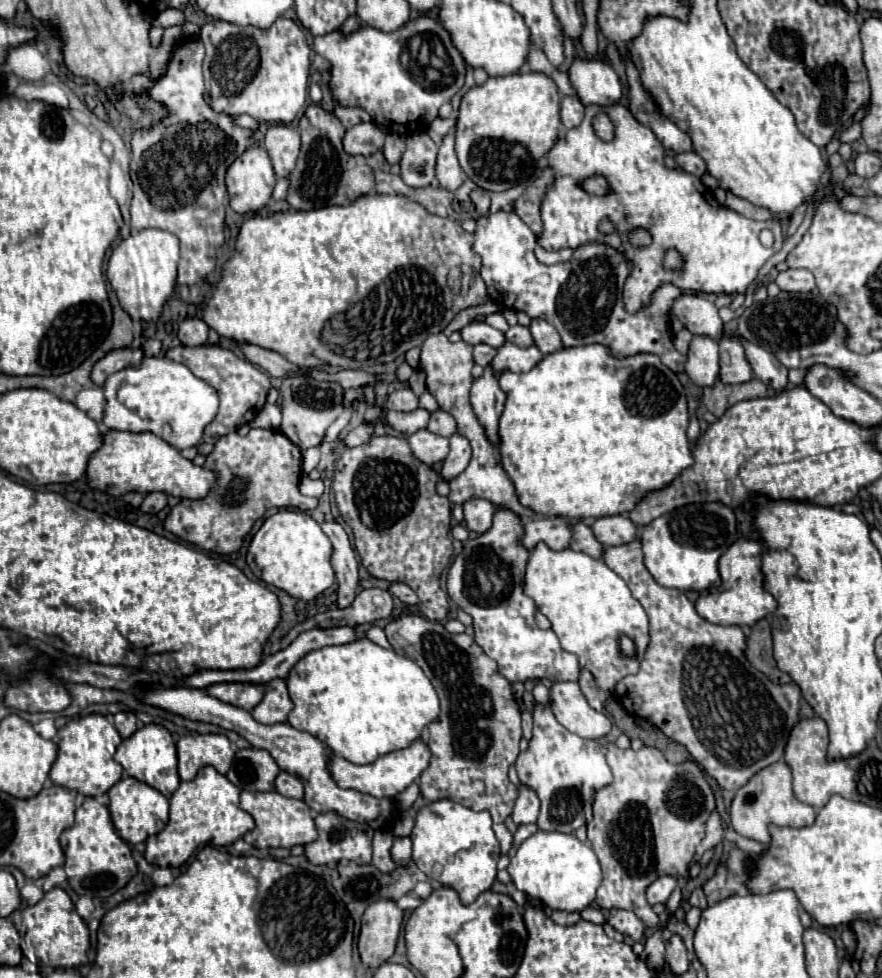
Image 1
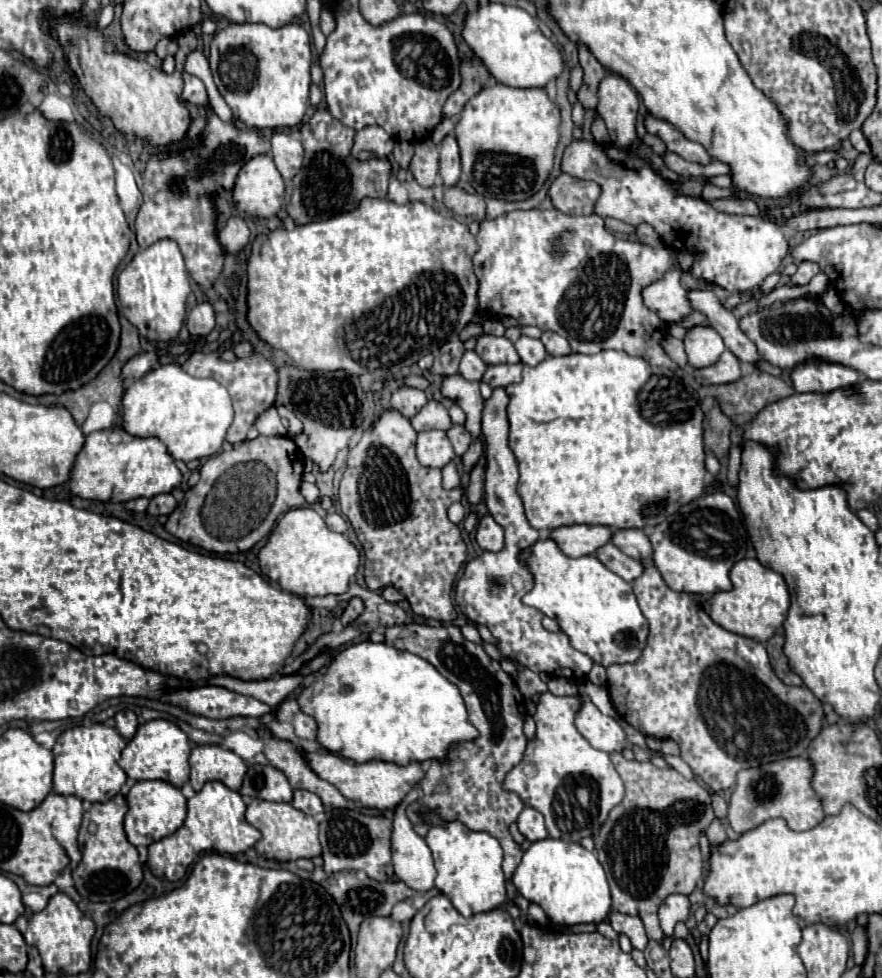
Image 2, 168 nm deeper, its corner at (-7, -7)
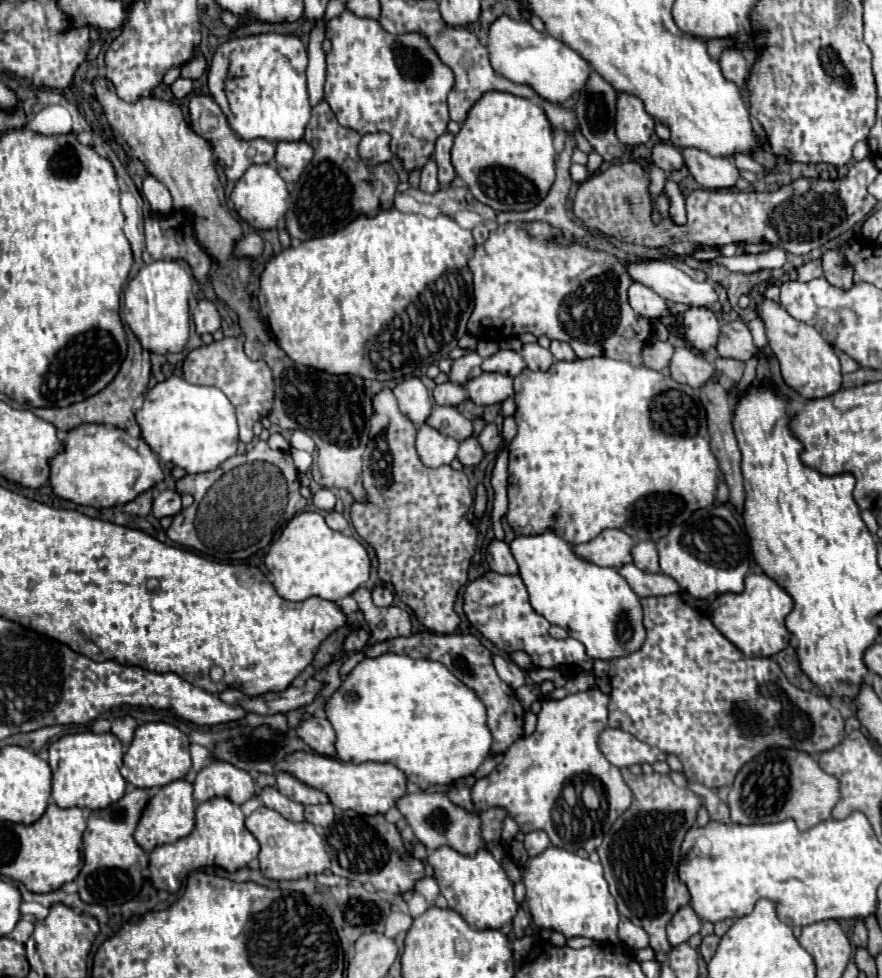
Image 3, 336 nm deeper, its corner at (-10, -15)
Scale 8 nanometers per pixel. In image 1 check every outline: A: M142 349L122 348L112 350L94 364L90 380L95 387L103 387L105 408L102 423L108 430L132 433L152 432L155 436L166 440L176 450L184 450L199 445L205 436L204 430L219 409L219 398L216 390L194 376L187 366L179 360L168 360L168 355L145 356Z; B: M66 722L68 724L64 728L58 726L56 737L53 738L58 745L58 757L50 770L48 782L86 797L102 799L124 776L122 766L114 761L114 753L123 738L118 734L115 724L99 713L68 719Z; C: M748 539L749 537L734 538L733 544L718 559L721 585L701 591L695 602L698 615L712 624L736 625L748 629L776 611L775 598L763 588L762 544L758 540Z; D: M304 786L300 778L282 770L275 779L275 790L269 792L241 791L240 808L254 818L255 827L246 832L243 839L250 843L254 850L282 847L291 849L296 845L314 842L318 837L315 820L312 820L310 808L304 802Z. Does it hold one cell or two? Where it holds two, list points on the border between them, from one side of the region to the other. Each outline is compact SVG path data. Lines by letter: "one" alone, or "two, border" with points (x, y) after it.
A: two, border (144, 355), (138, 365), (122, 367), (111, 373), (103, 381), (103, 386)
B: one
C: one
D: two, border (275, 788), (279, 793), (287, 797), (302, 799)

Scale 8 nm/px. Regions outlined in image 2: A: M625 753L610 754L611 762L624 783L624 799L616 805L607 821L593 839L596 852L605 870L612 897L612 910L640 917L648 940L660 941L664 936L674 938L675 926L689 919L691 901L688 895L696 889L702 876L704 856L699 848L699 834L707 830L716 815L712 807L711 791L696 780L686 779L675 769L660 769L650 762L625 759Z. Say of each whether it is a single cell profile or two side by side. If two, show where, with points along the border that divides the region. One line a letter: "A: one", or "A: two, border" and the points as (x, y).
A: two, border (686, 896), (676, 892), (670, 894), (659, 905), (657, 916), (664, 935)

